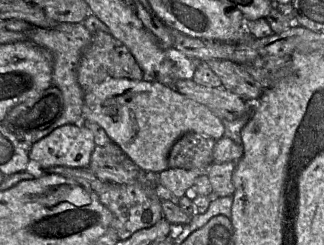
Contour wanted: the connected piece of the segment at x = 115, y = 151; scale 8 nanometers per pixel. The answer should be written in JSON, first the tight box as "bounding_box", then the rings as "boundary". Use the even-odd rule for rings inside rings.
{"bounding_box":[87,142,162,189],"boundary":[[[113,142],[104,146],[96,145],[90,156],[90,162],[87,167],[104,183],[136,184],[148,186],[154,189],[158,186],[162,186],[159,180],[159,173],[140,168]]]}

